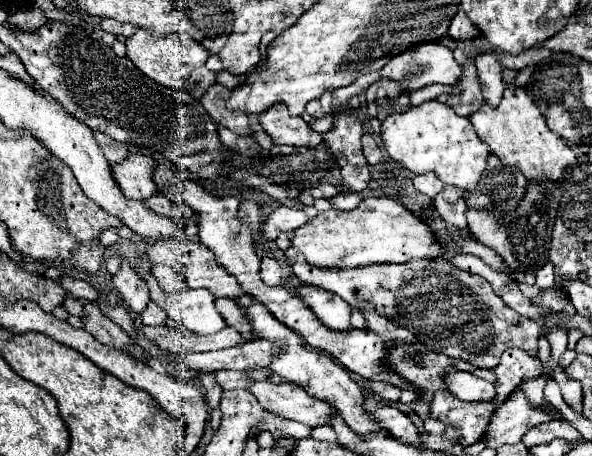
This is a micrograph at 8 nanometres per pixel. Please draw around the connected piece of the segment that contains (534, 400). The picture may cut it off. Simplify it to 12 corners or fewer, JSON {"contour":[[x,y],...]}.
{"contour":[[548,368],[540,378],[526,380],[518,388],[526,394],[532,406],[548,408],[542,394]]}

